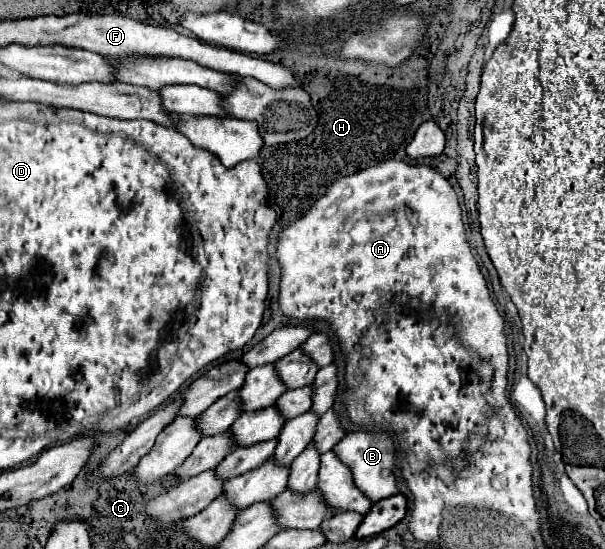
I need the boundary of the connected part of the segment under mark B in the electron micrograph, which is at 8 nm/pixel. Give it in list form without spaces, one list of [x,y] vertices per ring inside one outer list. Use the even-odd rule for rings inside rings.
[[[349,432],[335,446],[333,452],[353,470],[357,488],[361,488],[367,494],[367,498],[371,498],[373,502],[399,494],[397,476],[395,476],[395,442],[391,434],[387,432]]]

